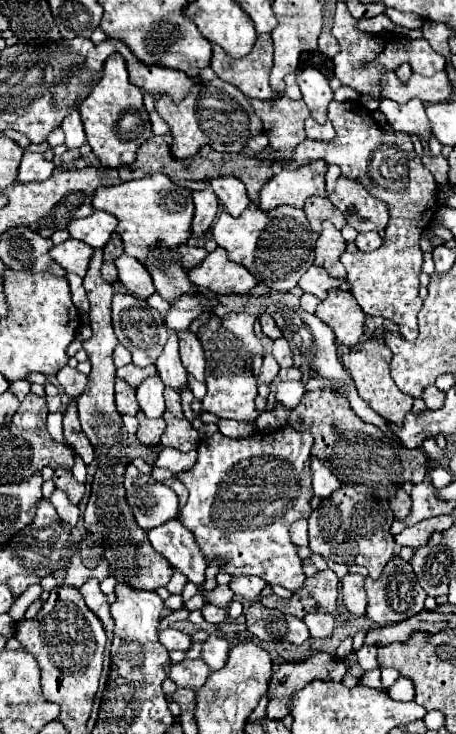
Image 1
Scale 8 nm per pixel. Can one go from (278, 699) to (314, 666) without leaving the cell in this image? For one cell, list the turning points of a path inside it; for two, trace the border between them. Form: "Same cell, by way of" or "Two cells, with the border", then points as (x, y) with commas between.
Same cell, by way of (291, 679)

